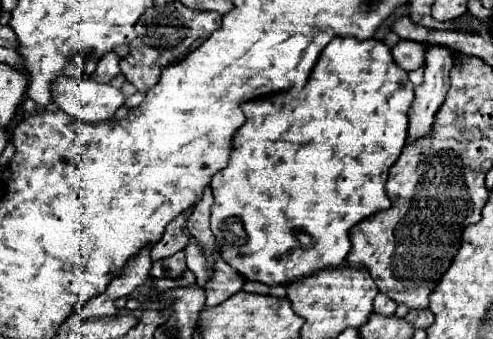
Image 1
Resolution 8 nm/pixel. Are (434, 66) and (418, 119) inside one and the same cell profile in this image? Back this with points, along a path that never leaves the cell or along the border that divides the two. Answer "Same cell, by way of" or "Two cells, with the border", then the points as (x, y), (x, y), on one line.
Same cell, by way of (430, 79)

